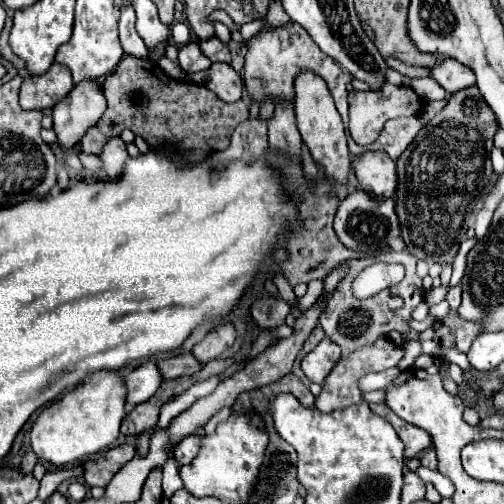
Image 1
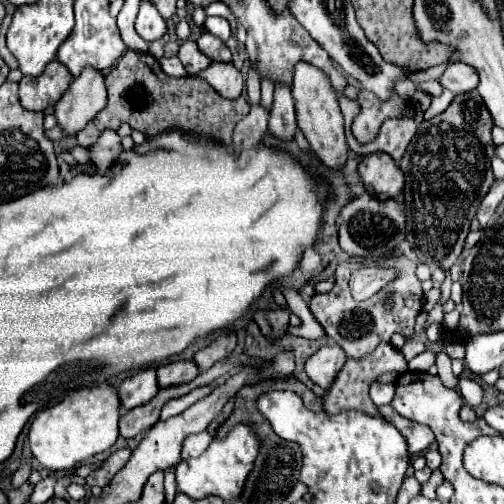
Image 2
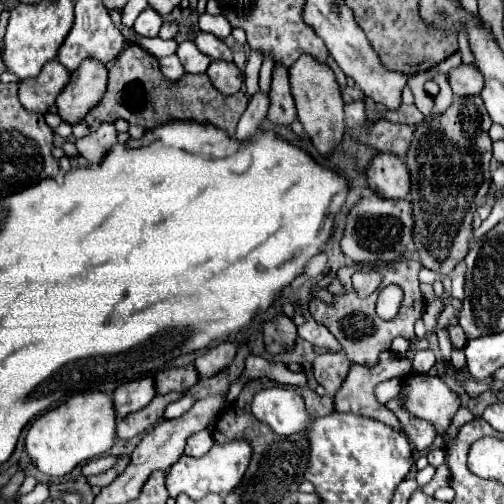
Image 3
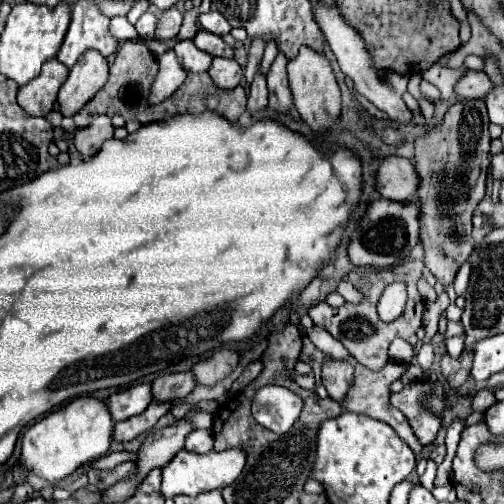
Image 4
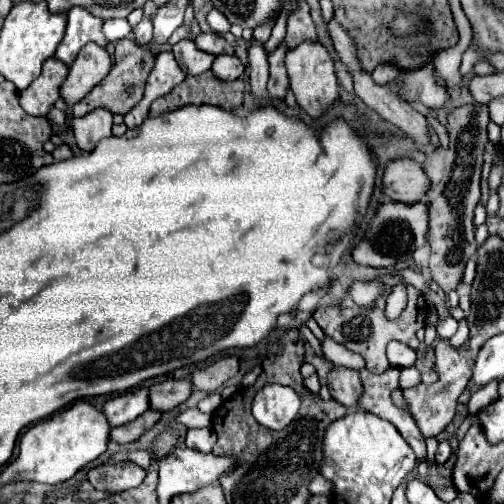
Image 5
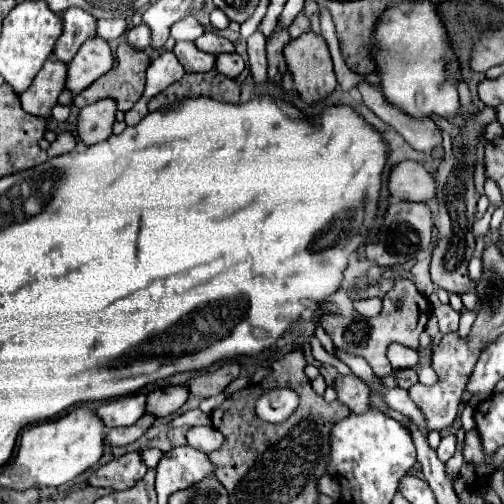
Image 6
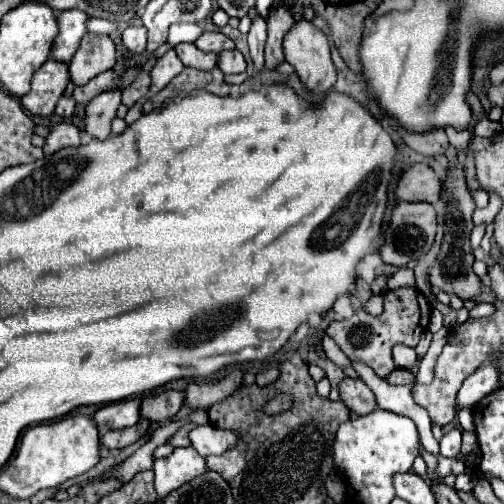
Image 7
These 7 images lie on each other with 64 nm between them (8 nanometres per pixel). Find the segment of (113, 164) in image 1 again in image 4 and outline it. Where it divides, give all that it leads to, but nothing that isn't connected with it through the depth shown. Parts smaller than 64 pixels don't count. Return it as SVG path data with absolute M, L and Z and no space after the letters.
M94 116L92 124L84 130L72 130L74 132L74 146L82 156L94 156L104 140L110 140L114 136L114 126L108 116Z

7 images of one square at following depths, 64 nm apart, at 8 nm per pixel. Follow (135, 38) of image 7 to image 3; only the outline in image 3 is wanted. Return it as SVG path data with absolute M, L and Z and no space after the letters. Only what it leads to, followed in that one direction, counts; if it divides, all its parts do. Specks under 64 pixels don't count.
M148 6L148 8L142 10L140 16L136 18L136 22L134 22L134 30L136 30L140 36L156 38L158 32L160 32L160 28L162 28L162 24L164 24L162 16L160 16L154 8Z

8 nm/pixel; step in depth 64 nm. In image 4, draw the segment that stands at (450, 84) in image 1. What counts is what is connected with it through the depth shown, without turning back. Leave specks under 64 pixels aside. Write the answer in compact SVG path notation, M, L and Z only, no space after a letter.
M466 70L464 76L456 82L454 92L462 98L484 98L484 94L492 88L492 82L488 80L488 76L484 72L476 72L476 70Z

